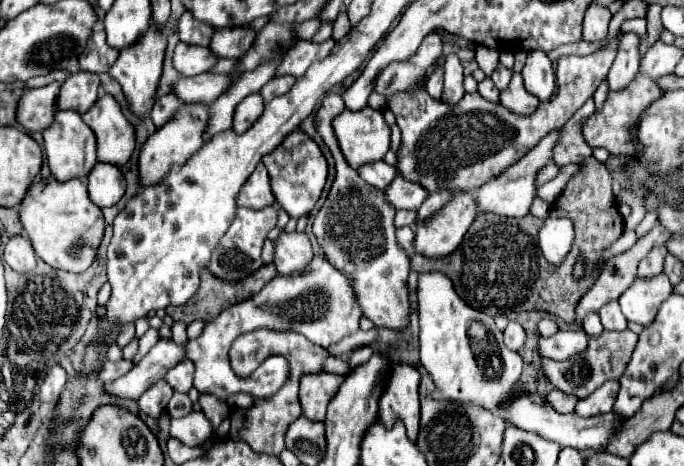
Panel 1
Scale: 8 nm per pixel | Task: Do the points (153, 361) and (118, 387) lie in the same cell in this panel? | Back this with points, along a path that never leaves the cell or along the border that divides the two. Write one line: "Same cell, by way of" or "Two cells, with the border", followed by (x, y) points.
Same cell, by way of (139, 378)

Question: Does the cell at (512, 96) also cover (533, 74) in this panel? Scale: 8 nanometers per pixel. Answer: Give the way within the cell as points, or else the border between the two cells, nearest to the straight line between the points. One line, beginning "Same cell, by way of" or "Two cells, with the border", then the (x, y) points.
Two cells, with the border (521, 73), (524, 81), (524, 86), (527, 89), (529, 89), (529, 91), (534, 96), (536, 96), (536, 98), (539, 98), (541, 101)

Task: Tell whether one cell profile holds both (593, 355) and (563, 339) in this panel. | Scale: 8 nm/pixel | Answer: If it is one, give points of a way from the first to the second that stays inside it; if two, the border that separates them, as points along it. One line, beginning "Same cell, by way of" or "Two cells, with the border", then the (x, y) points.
Two cells, with the border (542, 357), (557, 361), (569, 360), (572, 356), (575, 356), (575, 353), (582, 353), (586, 349), (589, 336)

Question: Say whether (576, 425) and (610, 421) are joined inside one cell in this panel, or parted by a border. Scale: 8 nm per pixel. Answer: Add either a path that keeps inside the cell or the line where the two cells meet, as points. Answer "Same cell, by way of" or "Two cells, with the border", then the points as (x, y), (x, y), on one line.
Same cell, by way of (593, 422)

